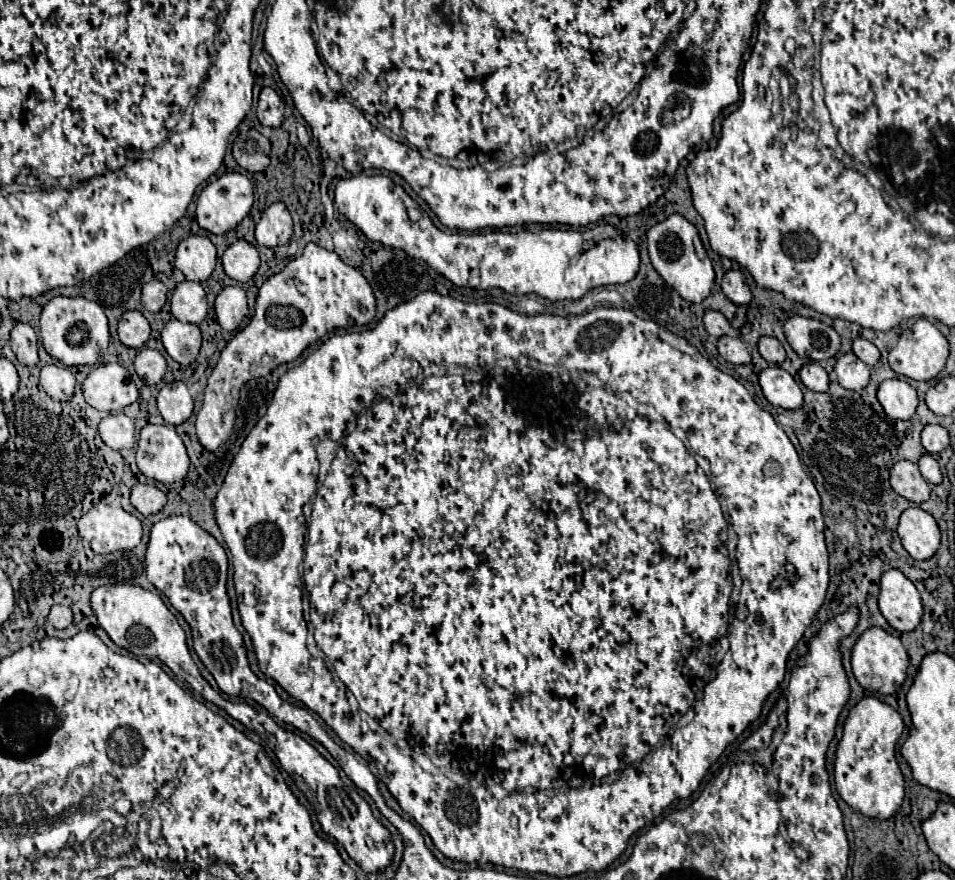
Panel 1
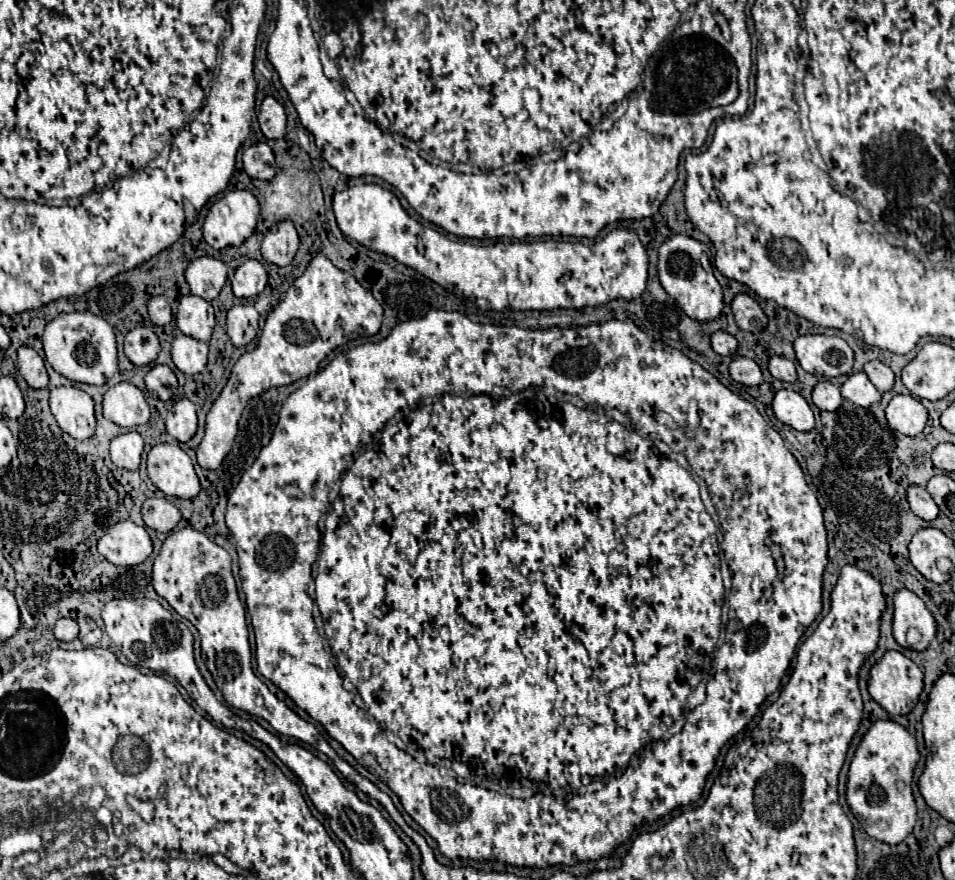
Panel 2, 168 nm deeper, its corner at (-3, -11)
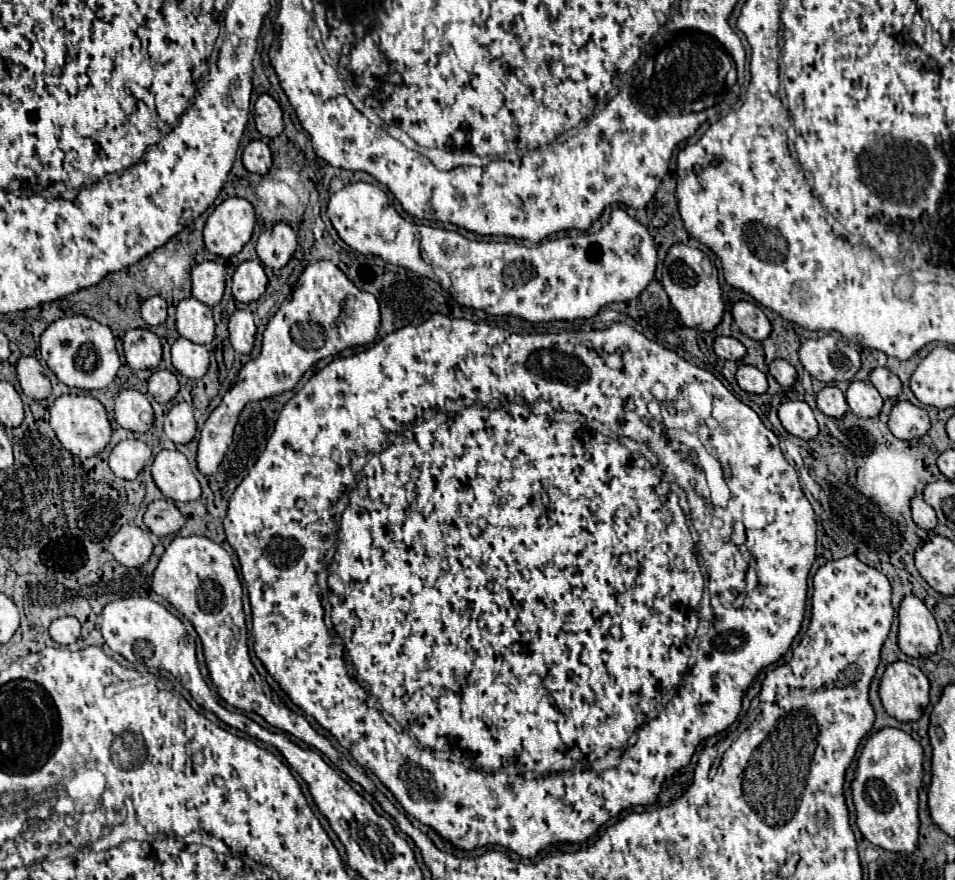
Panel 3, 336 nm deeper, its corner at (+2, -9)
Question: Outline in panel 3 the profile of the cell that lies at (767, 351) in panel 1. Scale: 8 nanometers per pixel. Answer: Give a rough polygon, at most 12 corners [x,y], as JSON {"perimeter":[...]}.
{"perimeter":[[785,359],[769,363],[769,373],[781,387],[791,387],[795,369]]}

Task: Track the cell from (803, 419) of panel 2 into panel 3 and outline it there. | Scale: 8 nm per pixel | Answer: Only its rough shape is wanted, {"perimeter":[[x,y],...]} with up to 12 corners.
{"perimeter":[[805,401],[781,403],[781,425],[809,441],[819,433],[813,411]]}

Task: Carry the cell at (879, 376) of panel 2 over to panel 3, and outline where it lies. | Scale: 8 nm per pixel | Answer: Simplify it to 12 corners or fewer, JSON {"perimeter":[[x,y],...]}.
{"perimeter":[[887,367],[869,373],[873,387],[887,399],[901,393],[901,381]]}

